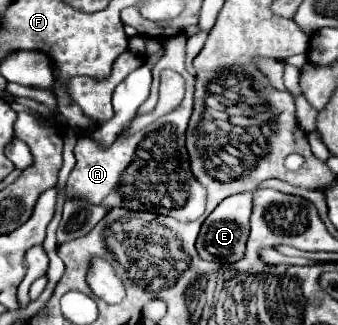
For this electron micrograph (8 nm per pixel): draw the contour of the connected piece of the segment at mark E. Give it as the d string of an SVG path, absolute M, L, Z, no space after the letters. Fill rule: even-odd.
M251 192L235 194L225 198L203 222L199 238L197 238L197 252L203 260L219 262L219 264L235 264L245 256L245 242L249 238L249 214L251 214Z

